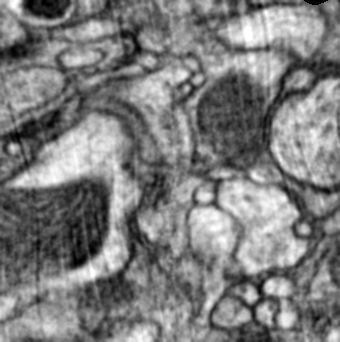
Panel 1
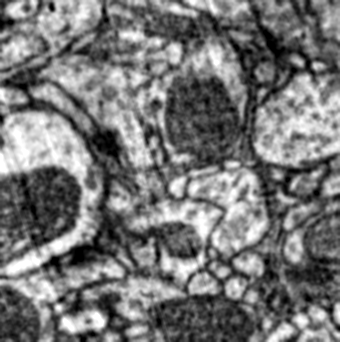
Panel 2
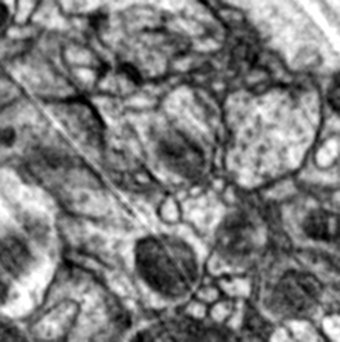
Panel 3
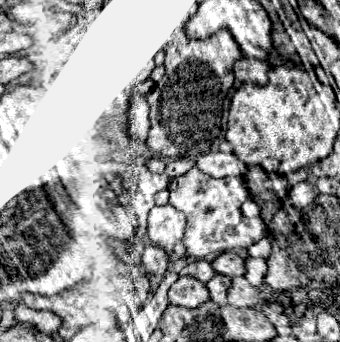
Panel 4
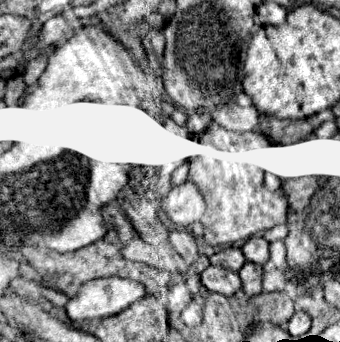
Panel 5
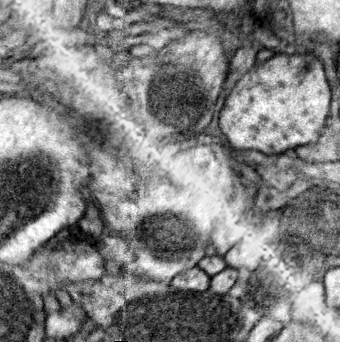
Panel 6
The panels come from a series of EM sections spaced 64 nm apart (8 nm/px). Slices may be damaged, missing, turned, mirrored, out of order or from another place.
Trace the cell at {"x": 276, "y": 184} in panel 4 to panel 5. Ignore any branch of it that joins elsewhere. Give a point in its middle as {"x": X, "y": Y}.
{"x": 288, "y": 132}

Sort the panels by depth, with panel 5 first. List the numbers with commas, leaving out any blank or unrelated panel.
5, 4, 1, 2, 6, 3

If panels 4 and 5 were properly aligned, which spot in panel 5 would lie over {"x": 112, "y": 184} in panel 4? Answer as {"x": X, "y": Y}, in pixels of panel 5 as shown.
{"x": 132, "y": 173}

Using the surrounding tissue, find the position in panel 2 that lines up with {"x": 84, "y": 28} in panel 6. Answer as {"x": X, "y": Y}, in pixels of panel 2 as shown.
{"x": 104, "y": 44}

